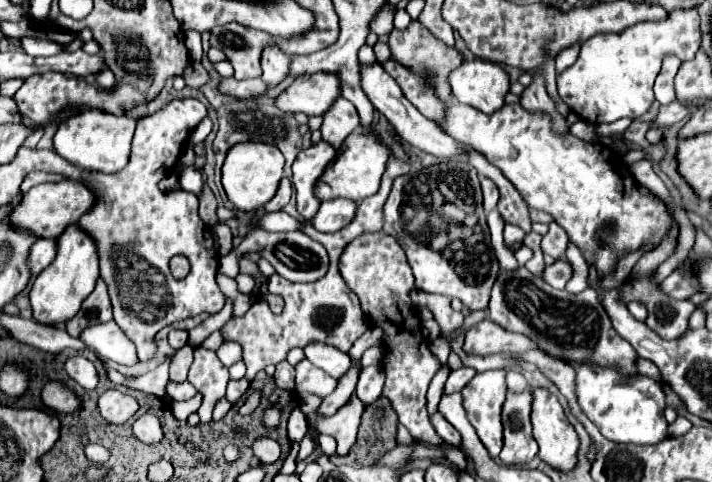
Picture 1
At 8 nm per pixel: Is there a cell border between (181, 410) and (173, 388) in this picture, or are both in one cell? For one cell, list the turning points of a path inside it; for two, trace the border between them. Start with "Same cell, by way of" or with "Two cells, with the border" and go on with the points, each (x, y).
Two cells, with the border (171, 400), (190, 400), (198, 392)

